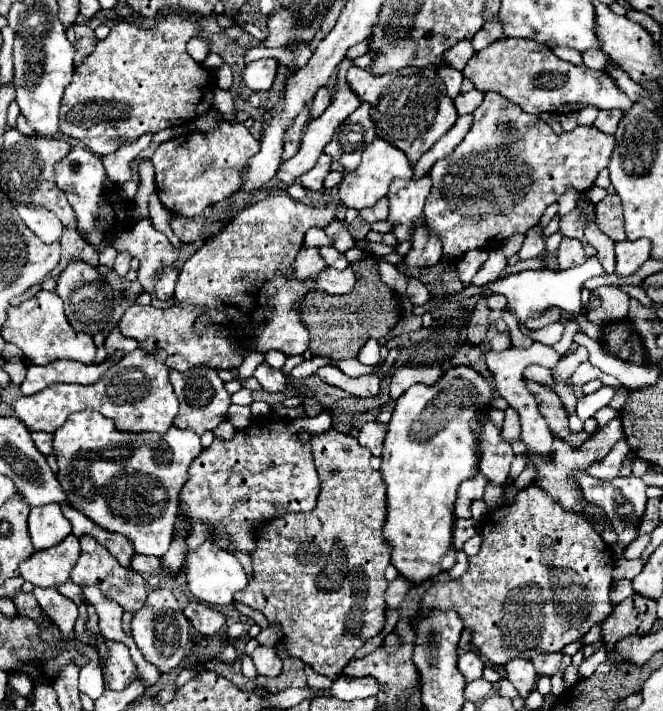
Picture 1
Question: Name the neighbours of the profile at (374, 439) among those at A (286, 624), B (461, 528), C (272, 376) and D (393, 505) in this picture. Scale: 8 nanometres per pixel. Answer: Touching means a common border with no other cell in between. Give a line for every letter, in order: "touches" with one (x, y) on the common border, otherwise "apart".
A: touches (364, 446)
B: apart
C: apart
D: touches (383, 440)

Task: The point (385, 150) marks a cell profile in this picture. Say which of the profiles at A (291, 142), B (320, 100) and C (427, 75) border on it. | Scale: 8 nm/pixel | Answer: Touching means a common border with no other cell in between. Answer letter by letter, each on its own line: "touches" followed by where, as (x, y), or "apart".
A: apart
B: apart
C: touches (397, 148)

